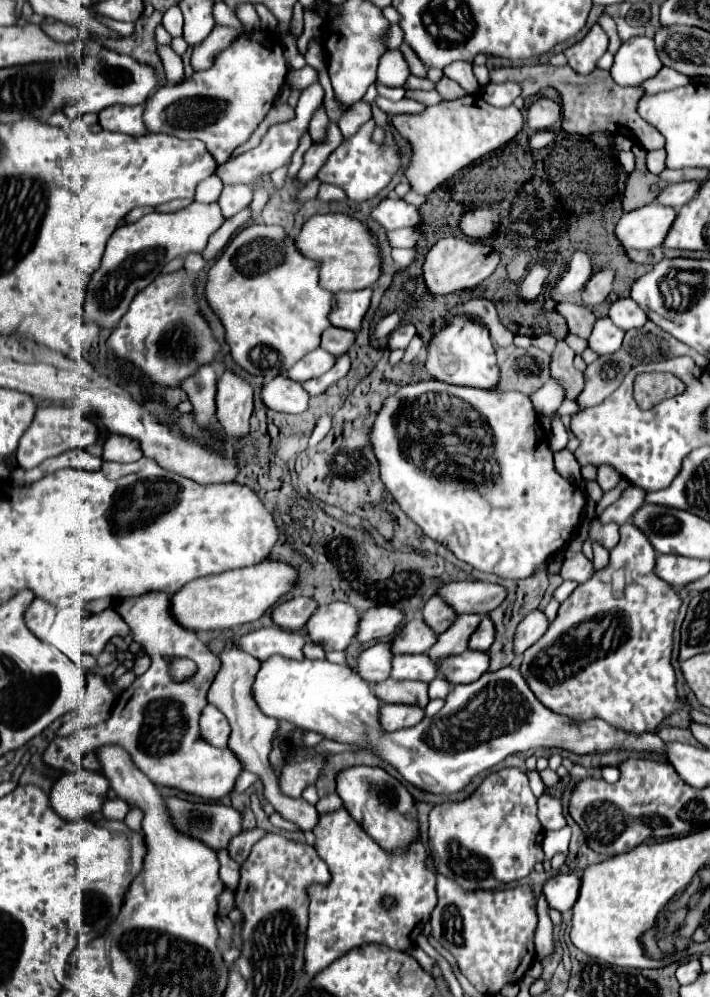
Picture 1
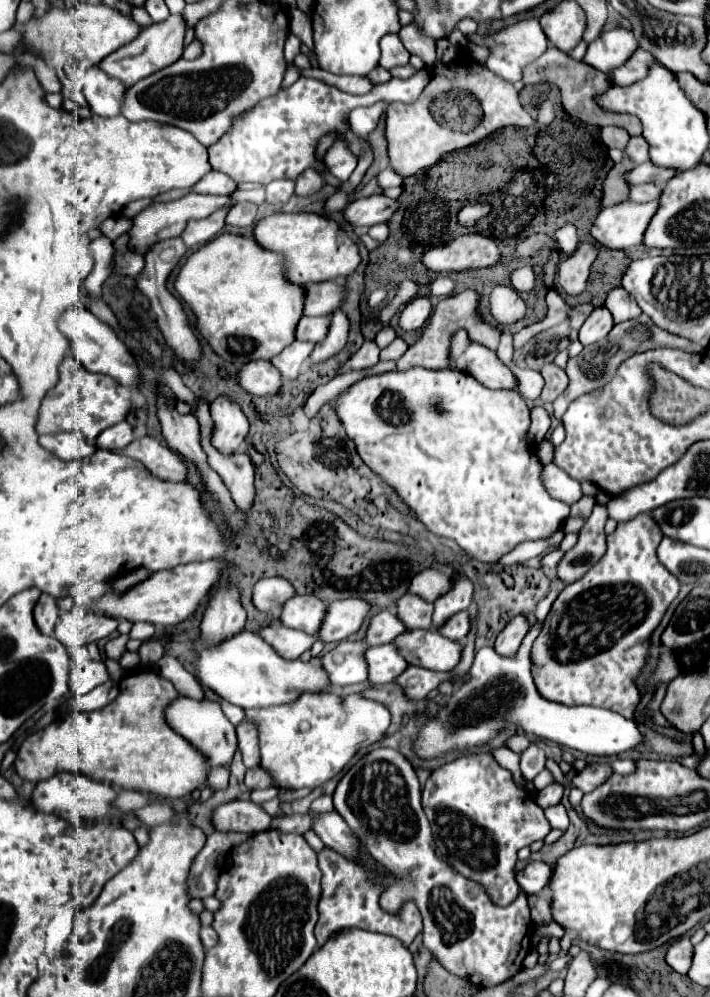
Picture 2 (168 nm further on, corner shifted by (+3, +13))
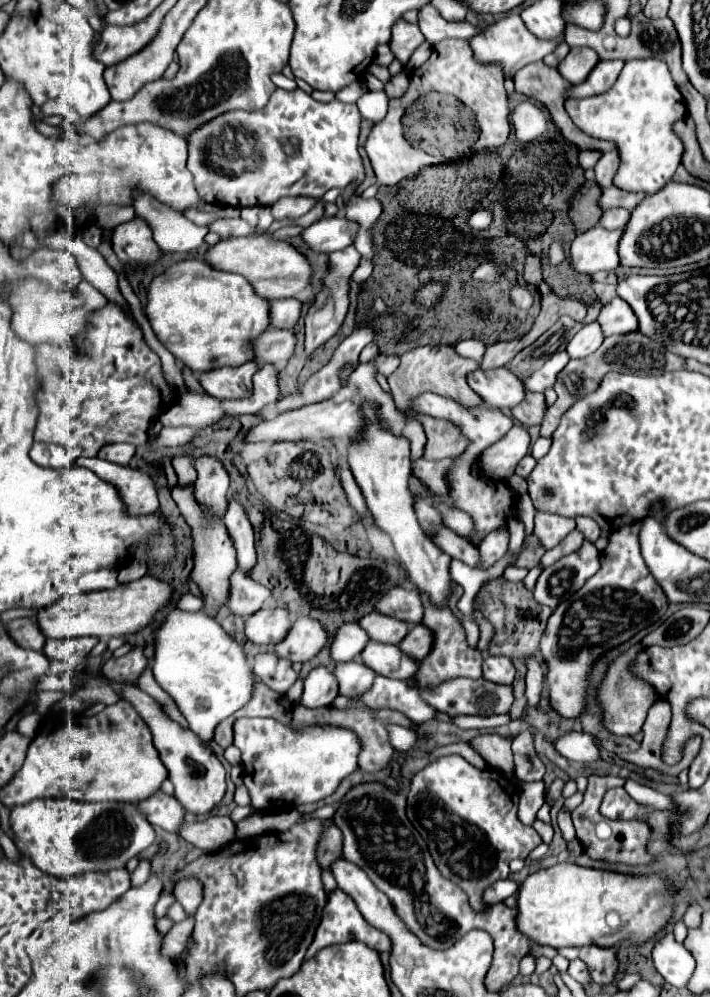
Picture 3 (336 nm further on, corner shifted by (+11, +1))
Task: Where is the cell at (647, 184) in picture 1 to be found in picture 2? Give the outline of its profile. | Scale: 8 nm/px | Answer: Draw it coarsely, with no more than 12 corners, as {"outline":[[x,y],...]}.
{"outline":[[625,156],[603,184],[603,206],[629,198],[625,174],[635,164]]}

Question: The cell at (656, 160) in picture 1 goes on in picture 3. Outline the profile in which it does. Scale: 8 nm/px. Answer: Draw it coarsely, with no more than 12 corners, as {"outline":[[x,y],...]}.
{"outline":[[617,150],[601,154],[595,164],[595,182],[609,188],[619,168]]}

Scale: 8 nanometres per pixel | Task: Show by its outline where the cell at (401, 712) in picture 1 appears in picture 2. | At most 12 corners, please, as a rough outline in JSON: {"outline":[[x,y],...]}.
{"outline":[[303,694],[245,710],[261,766],[317,788],[391,724],[385,704]]}

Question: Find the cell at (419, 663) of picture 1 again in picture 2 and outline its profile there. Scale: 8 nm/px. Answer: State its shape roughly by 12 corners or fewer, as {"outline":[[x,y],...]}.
{"outline":[[395,644],[365,652],[369,682],[393,682],[409,666]]}

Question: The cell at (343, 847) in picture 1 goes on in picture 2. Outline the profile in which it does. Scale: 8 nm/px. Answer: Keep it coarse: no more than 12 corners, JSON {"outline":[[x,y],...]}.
{"outline":[[359,840],[349,860],[319,852],[323,946],[337,930],[395,936],[409,946],[423,928],[407,900],[397,914],[379,898],[395,882]]}

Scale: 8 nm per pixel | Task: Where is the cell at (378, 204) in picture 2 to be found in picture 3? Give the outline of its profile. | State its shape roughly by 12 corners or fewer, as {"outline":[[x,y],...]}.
{"outline":[[323,218],[301,232],[313,252],[353,244],[359,226],[347,218]]}

